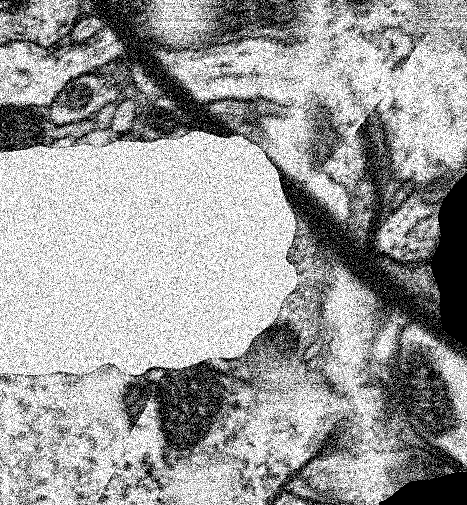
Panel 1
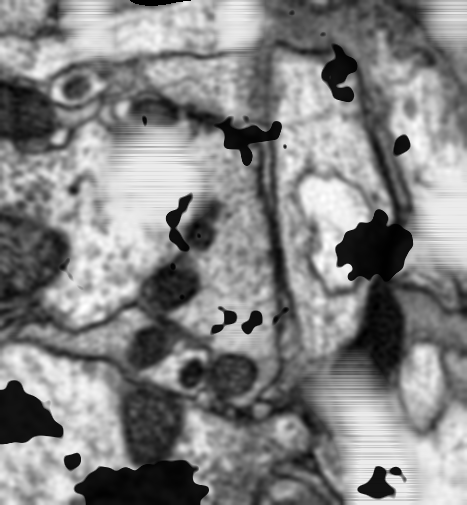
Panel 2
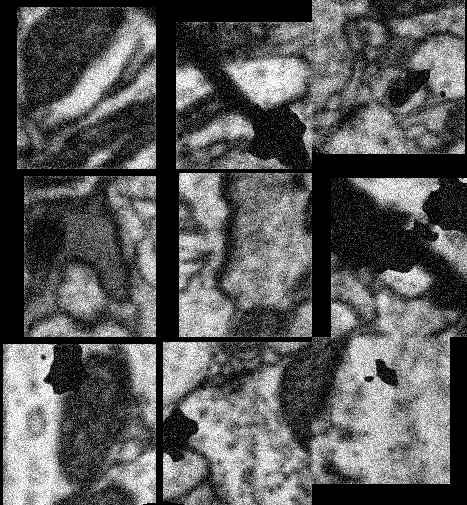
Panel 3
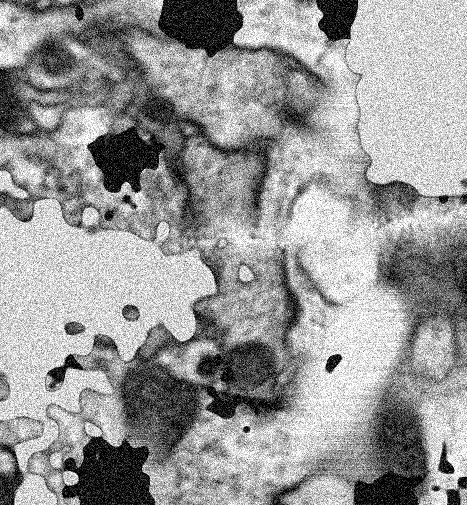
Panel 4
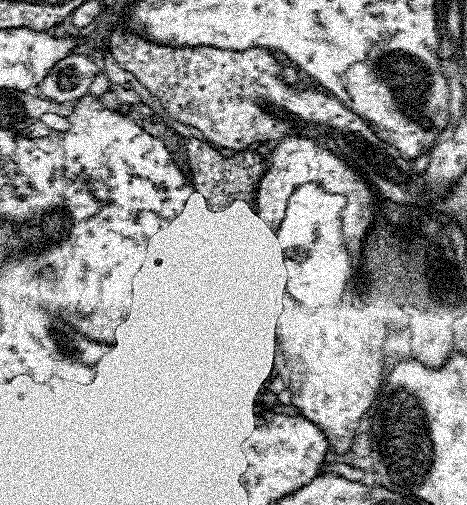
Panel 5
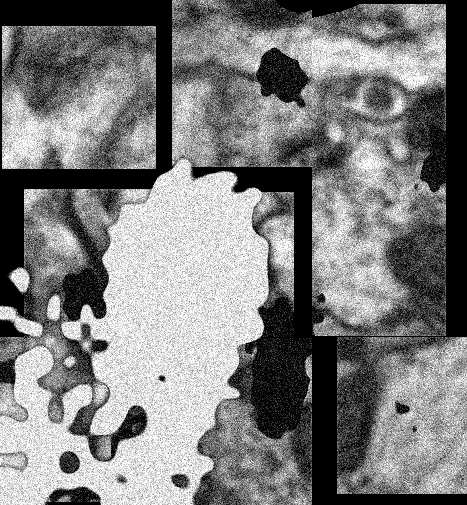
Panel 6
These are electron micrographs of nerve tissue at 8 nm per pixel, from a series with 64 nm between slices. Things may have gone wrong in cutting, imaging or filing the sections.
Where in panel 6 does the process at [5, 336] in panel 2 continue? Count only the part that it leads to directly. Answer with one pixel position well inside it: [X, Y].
[436, 326]

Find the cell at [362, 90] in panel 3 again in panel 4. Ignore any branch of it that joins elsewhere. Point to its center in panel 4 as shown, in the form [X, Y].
[95, 80]

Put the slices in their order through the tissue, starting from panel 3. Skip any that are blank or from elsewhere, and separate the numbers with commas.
3, 5, 4, 1, 6, 2

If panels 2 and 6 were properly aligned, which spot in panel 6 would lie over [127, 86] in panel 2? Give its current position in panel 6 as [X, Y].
[329, 112]

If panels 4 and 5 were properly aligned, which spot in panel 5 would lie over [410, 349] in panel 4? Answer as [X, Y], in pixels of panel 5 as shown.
[407, 349]

